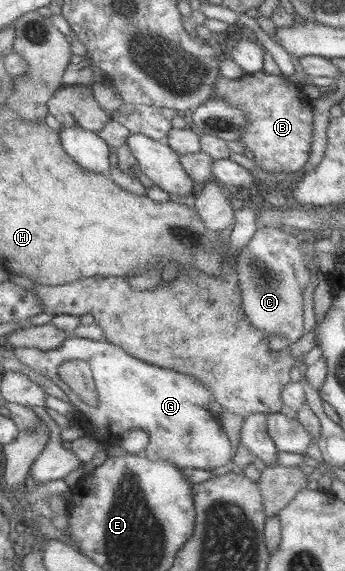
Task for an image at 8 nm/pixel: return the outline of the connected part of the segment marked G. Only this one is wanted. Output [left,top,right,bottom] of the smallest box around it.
[16,336,236,471]

